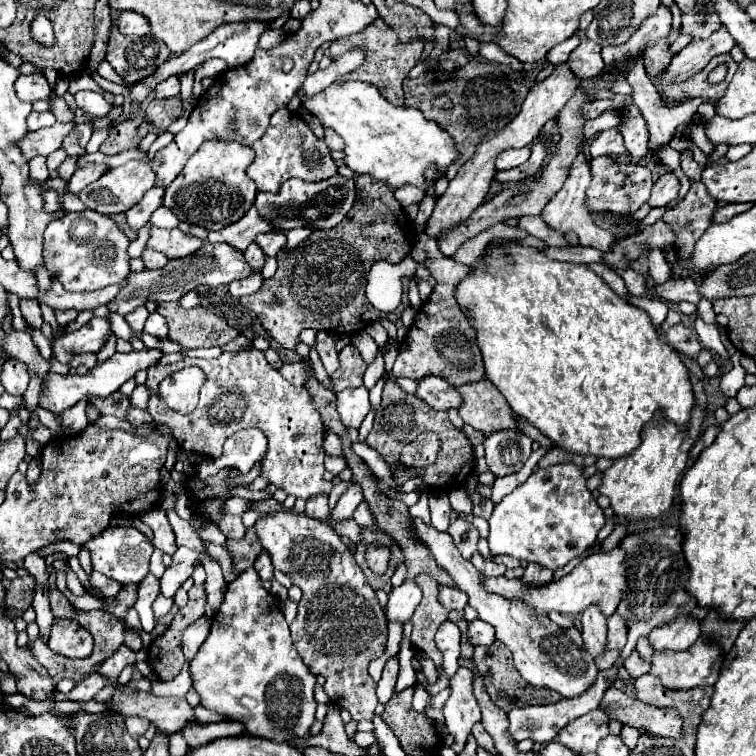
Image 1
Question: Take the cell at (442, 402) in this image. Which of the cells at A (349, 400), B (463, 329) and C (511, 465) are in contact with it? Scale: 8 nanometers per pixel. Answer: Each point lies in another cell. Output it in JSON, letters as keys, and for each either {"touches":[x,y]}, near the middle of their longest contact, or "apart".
{"A":"apart","B":{"touches":[440,377]},"C":"apart"}

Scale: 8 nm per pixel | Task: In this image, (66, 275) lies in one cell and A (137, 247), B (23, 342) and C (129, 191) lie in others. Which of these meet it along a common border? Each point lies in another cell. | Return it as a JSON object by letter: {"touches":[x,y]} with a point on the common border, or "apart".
{"A":{"touches":[127,250]},"B":"apart","C":{"touches":[98,212]}}

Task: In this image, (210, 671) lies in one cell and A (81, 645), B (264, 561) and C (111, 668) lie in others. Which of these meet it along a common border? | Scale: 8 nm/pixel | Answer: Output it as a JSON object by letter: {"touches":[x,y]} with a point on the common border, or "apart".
{"A":"apart","B":{"touches":[256,574]},"C":"apart"}

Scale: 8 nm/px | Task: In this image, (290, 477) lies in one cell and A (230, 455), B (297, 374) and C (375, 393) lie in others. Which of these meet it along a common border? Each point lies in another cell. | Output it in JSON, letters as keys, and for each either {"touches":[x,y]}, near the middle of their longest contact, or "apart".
{"A":{"touches":[240,430]},"B":{"touches":[287,380]},"C":"apart"}

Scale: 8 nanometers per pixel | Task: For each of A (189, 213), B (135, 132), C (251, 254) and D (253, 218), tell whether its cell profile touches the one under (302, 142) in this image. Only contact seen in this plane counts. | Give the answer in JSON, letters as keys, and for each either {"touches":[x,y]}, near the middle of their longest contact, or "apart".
{"A":{"touches":[247,169]},"B":"apart","C":"apart","D":"apart"}

